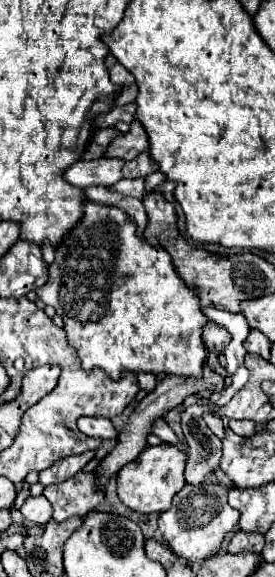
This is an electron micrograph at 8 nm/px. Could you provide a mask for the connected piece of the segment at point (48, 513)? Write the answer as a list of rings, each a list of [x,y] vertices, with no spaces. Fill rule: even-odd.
[[[44,495],[28,497],[20,511],[22,511],[22,515],[24,515],[24,519],[28,523],[34,523],[38,527],[46,525],[46,521],[52,519],[52,505],[50,505],[50,501]]]

